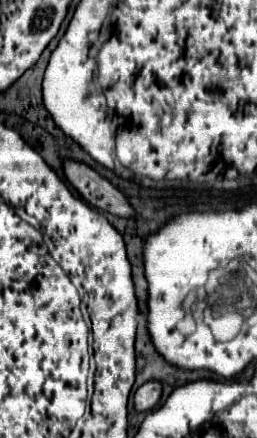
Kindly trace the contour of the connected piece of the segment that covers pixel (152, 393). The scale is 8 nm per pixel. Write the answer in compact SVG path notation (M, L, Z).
M148 381L148 383L144 383L144 385L134 393L134 409L136 409L138 413L152 409L152 407L158 403L160 393L162 393L162 385L160 385L158 381Z

